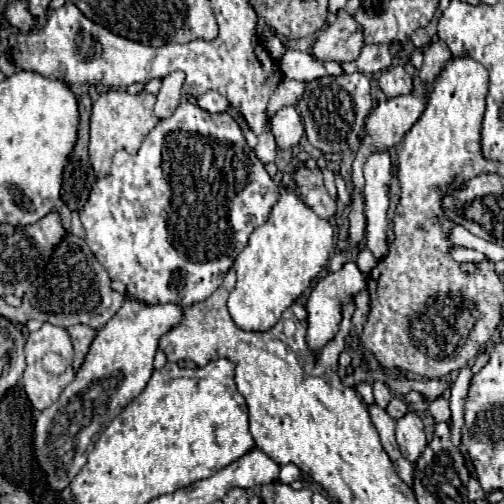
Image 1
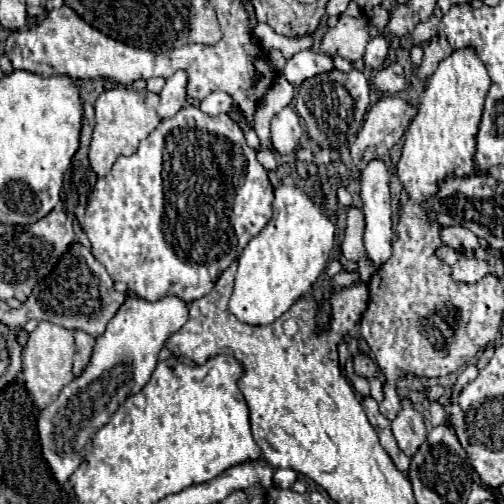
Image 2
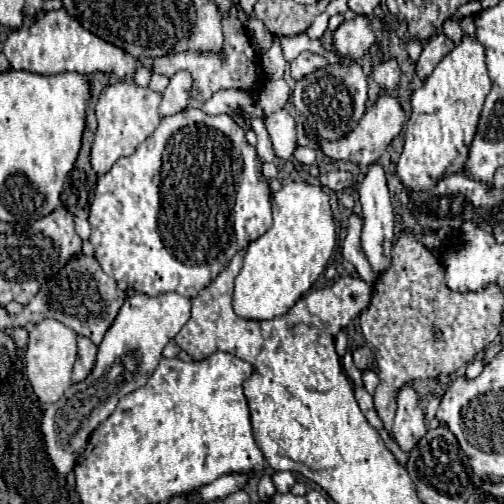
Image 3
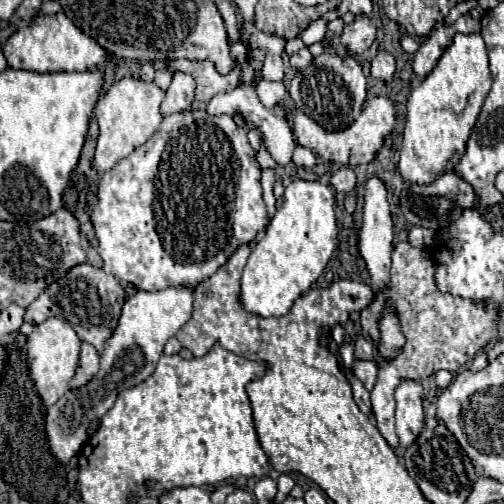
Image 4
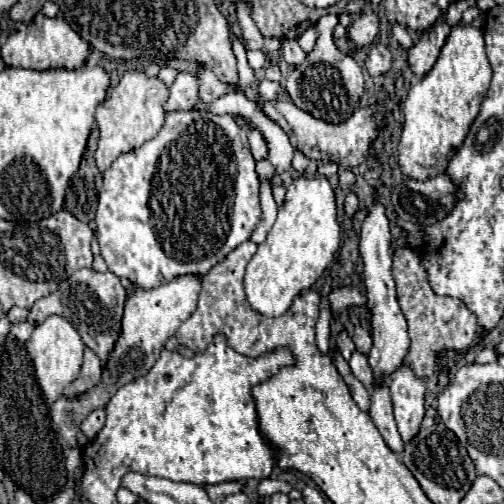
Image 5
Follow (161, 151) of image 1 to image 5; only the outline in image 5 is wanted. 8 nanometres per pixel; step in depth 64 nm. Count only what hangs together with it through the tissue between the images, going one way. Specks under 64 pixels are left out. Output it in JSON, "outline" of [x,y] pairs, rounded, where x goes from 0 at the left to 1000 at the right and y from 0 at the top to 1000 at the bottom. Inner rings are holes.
{"outline":[[[373,218],[373,222],[333,222],[329,226],[329,246],[313,262],[310,274],[294,278],[282,286],[274,298],[262,298],[254,306],[234,310],[218,333],[206,341],[206,365],[194,389],[194,417],[190,417],[190,472],[198,484],[198,504],[206,520],[214,524],[218,540],[226,540],[234,552],[254,552],[262,563],[278,571],[306,571],[325,560],[337,560],[341,552],[357,544],[409,544],[429,520],[437,520],[456,496],[464,496],[472,484],[496,472],[504,448],[512,444],[516,433],[516,393],[512,393],[512,373],[516,357],[504,337],[504,313],[492,294],[492,274],[488,258],[476,254],[460,230],[429,230],[413,218]]]}

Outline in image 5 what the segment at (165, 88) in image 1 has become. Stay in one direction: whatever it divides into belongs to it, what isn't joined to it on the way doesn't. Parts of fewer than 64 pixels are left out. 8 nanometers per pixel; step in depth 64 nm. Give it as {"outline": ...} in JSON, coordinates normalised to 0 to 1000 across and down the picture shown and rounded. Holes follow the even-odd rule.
{"outline":[[[357,143],[337,171],[337,194],[325,206],[329,222],[341,218],[381,218],[393,206],[393,159],[389,147]]]}

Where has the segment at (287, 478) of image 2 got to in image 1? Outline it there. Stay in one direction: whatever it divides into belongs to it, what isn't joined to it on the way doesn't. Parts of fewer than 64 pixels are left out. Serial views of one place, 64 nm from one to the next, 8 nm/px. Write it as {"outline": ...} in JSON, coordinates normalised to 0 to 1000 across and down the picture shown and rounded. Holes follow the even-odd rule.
{"outline":[[[567,921],[556,929],[556,940],[552,940],[552,952],[563,956],[563,960],[579,960],[583,952],[595,948],[595,933],[583,925],[583,921]]]}

